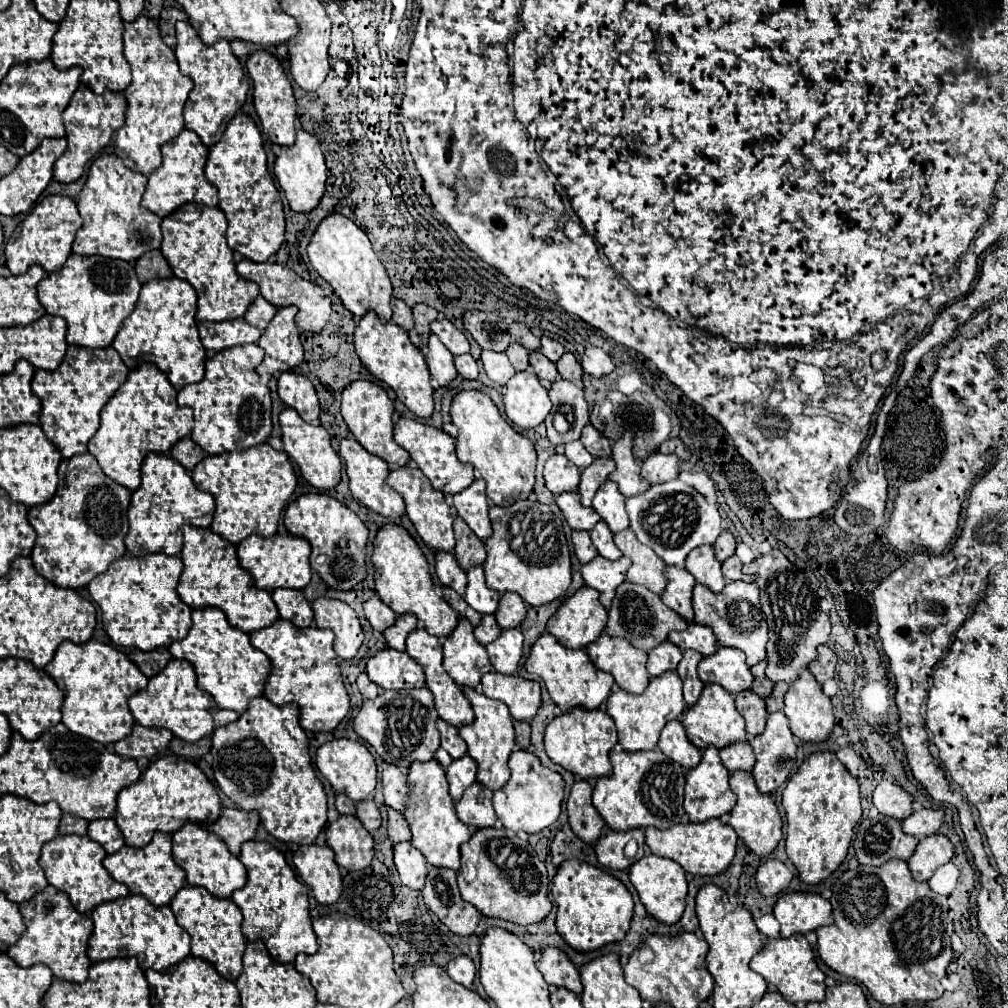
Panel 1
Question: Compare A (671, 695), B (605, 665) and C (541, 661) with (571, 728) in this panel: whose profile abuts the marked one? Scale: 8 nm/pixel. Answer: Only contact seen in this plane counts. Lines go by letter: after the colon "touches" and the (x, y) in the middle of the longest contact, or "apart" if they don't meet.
A: touches (613, 723)
B: apart
C: touches (580, 708)

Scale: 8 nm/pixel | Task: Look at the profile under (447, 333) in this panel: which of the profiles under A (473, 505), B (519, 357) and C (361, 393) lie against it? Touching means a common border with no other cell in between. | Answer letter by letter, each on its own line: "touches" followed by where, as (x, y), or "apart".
A: apart
B: apart
C: apart

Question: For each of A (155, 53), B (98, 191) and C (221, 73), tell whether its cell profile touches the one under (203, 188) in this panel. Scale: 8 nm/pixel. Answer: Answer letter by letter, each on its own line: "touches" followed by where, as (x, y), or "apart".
A: touches (161, 151)
B: touches (143, 205)
C: touches (197, 135)

